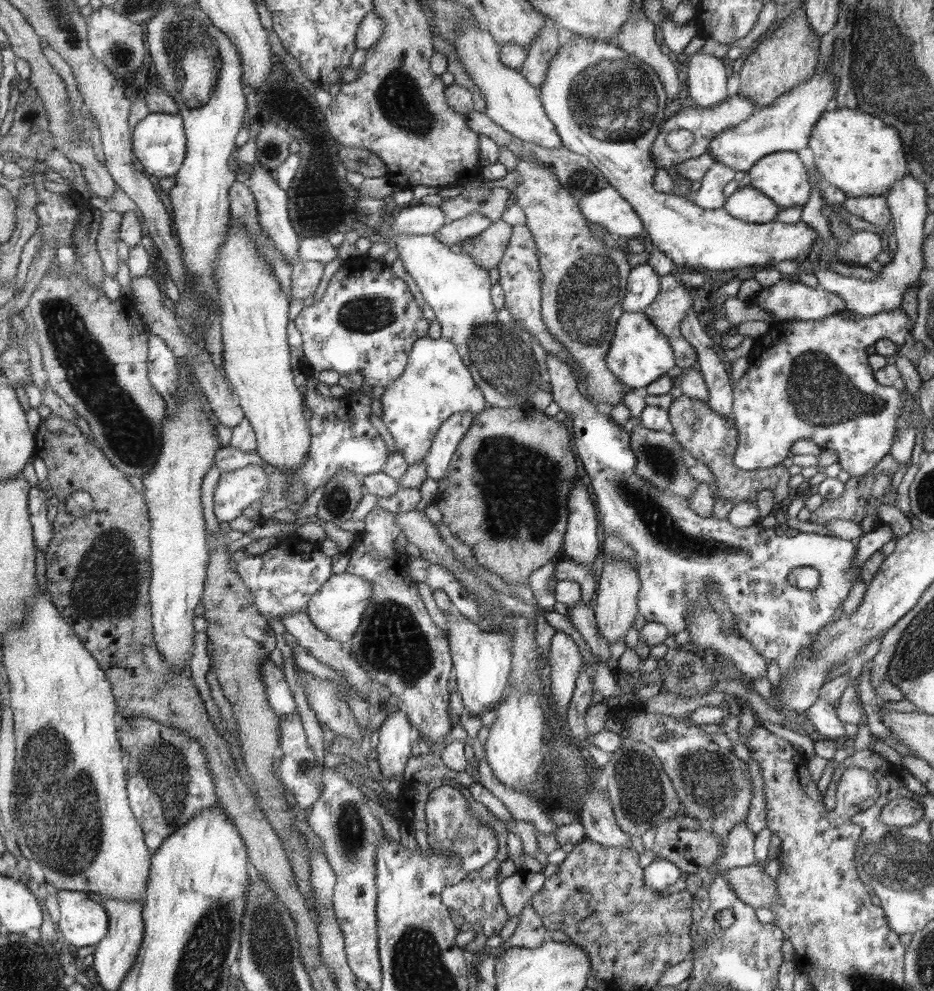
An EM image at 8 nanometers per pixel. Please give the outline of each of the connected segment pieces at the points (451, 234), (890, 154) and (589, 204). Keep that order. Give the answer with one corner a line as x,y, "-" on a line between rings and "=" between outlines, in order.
475,212
460,220
445,224
434,236
446,243
446,246
453,248
467,238
474,238
480,233
484,233
492,224
493,222
484,214
=
850,107
837,108
825,111
815,126
812,137
809,139
809,147
813,150
814,164
824,183
830,183
842,189
848,197
869,197
888,194
896,182
908,172
908,155
898,132
882,122
880,117
866,114
866,111
=
605,186
598,192
584,194
578,199
582,214
599,228
617,234
622,241
643,237
646,233
644,223
633,205
613,186

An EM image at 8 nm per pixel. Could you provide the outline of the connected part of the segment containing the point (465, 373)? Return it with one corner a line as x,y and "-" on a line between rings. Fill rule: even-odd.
422,337
417,341
405,373
385,388
380,402
383,408
381,421
409,465
425,460
438,430
453,414
478,414
488,406
484,392
465,366
456,344
443,337
438,340

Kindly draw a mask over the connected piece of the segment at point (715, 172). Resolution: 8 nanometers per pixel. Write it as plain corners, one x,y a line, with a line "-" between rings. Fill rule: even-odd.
715,161
700,180
700,189
694,193
691,199
704,210
723,208
727,199
723,193
723,188
734,180
736,172
737,170
727,164

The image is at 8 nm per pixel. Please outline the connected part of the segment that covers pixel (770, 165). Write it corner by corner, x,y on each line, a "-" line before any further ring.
797,152
762,157
746,173
746,182
769,195
782,209
802,207
810,196
810,178

